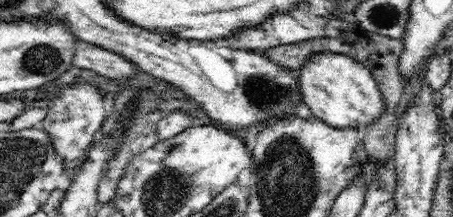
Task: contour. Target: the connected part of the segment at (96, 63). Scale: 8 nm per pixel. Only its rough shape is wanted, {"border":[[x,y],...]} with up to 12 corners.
{"border":[[77,43],[73,66],[111,79],[135,77],[139,67],[121,54]]}

